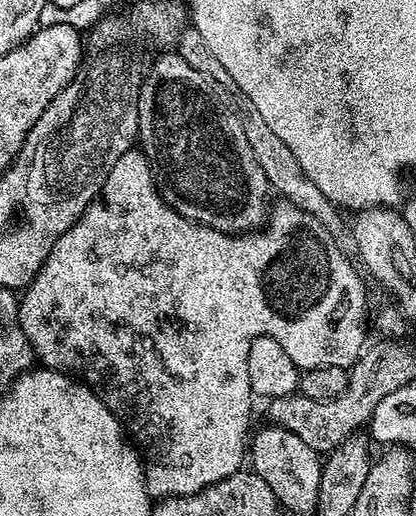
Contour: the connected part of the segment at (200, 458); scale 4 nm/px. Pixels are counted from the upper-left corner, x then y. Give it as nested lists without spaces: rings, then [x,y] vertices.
[[[132,148],[125,152],[125,156],[121,156],[121,160],[117,160],[117,164],[113,164],[113,168],[109,172],[109,176],[103,185],[103,193],[95,199],[94,202],[88,206],[84,214],[65,231],[57,241],[51,243],[51,251],[45,260],[45,264],[37,272],[37,276],[31,281],[29,285],[22,291],[19,298],[19,323],[21,324],[21,332],[25,332],[25,336],[29,340],[32,350],[35,352],[35,357],[46,369],[60,370],[62,374],[70,374],[76,379],[82,380],[86,385],[90,386],[92,390],[98,394],[99,398],[105,403],[116,418],[123,423],[126,433],[133,436],[137,443],[138,449],[141,451],[142,457],[145,459],[143,464],[143,475],[145,476],[145,488],[147,495],[152,500],[160,500],[171,497],[185,497],[187,494],[199,493],[202,489],[209,488],[210,485],[217,484],[218,481],[225,480],[226,477],[232,476],[239,470],[244,469],[245,466],[245,451],[249,446],[249,435],[252,433],[253,425],[251,426],[251,418],[247,414],[235,414],[235,386],[241,388],[247,386],[247,361],[249,360],[249,348],[253,344],[255,338],[259,338],[264,334],[273,340],[277,340],[285,348],[285,352],[289,352],[289,356],[294,358],[296,368],[301,371],[308,371],[317,369],[321,366],[341,366],[350,368],[359,361],[361,355],[364,353],[365,345],[363,341],[367,338],[367,326],[369,330],[369,314],[367,318],[367,290],[363,287],[364,275],[358,274],[355,271],[355,266],[349,259],[343,255],[341,247],[335,243],[336,235],[328,230],[323,225],[321,220],[317,220],[313,216],[309,216],[309,212],[305,212],[301,208],[297,208],[292,202],[280,201],[280,206],[270,211],[267,215],[265,225],[258,229],[252,230],[245,234],[222,234],[220,230],[214,230],[208,226],[202,226],[196,222],[190,222],[185,216],[181,216],[173,207],[167,206],[165,200],[159,194],[159,187],[155,181],[155,175],[151,169],[151,164],[144,156],[142,149]]]

